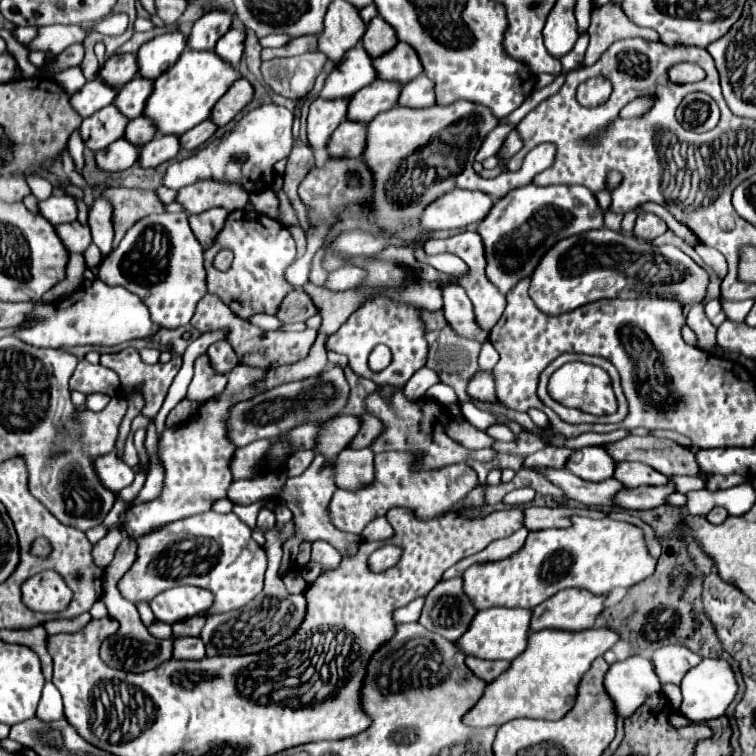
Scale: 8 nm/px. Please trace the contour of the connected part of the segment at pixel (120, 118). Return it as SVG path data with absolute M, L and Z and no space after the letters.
M109 105L109 107L93 113L91 117L83 119L81 137L85 141L85 147L89 147L91 151L105 149L107 145L111 145L113 141L123 137L127 121L129 119L123 113L119 113L119 109L115 105Z

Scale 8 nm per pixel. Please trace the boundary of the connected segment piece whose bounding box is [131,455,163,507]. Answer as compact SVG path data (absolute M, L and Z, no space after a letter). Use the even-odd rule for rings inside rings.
M153 455L151 457L151 467L149 467L149 475L147 475L147 481L145 481L145 487L139 491L139 495L131 501L133 507L139 505L139 503L145 503L145 501L151 501L155 499L159 493L161 493L161 487L163 487L163 467L159 463L159 457Z

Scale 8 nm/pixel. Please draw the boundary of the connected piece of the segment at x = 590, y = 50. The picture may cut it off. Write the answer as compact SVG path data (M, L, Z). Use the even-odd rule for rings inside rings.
M607 3L607 5L601 5L601 7L595 7L591 11L591 25L589 26L589 47L587 47L587 53L585 53L585 63L583 65L593 65L597 63L597 59L609 49L611 43L619 41L619 39L629 39L625 37L625 13L621 11L619 5L615 3Z

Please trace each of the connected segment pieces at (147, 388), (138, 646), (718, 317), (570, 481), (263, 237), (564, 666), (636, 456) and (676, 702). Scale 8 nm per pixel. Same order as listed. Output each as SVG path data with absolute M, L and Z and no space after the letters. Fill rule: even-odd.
M125 349L117 355L101 355L101 365L113 369L121 379L121 389L129 391L135 385L143 385L145 407L143 415L153 419L167 397L169 385L173 383L175 375L181 369L181 355L173 355L169 363L155 363L145 365L140 354L133 349Z
M123 539L115 551L115 559L111 561L111 565L105 569L103 573L103 601L109 609L109 615L113 619L119 621L119 631L109 637L103 645L101 645L101 659L113 667L113 669L123 669L123 671L131 671L131 673L141 673L141 671L149 671L159 667L163 661L169 659L169 645L165 645L165 639L155 639L147 627L141 623L137 607L131 605L131 601L127 601L119 591L117 591L117 581L127 573L127 569L131 569L131 565L135 563L137 557L137 541L135 539Z
M709 301L709 303L705 305L705 315L707 315L707 319L709 319L715 327L719 327L719 325L725 321L725 313L723 313L719 301Z
M543 469L543 475L551 479L557 487L563 489L563 493L569 499L575 499L583 505L589 507L613 507L615 505L615 493L625 489L625 485L617 479L607 479L607 481L585 481L575 477L569 469Z
M233 211L219 233L215 245L205 251L205 269L209 281L209 293L215 293L223 303L241 319L249 319L255 313L275 315L283 297L293 291L283 279L283 271L295 259L295 241L285 225L277 219L261 215L257 211ZM221 249L233 251L233 263L227 271L219 271L213 265L215 255Z
M591 627L577 633L561 629L543 629L539 633L531 633L525 653L521 653L503 675L485 687L483 697L475 709L463 717L463 721L471 727L489 727L505 725L517 717L545 721L563 719L575 705L577 685L583 679L583 673L587 673L591 663L609 651L617 641L619 635L609 627Z
M631 435L617 443L605 445L605 449L617 461L641 461L641 463L655 467L667 477L699 475L699 463L695 461L695 453L667 439Z
M663 685L663 691L667 693L667 697L671 699L671 705L673 705L673 709L675 711L679 711L679 707L681 707L681 687L679 685Z

